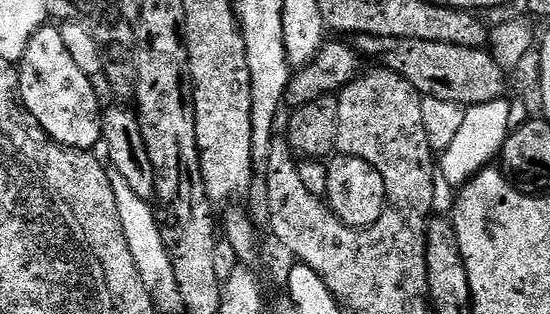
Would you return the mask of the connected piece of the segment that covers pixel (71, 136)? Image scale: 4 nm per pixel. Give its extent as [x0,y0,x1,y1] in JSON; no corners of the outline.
[19,23,103,150]

